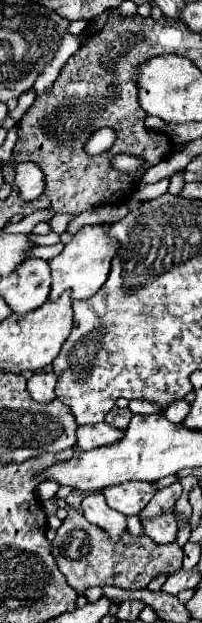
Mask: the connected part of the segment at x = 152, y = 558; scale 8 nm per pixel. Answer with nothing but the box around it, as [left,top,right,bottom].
[51,500,183,596]

